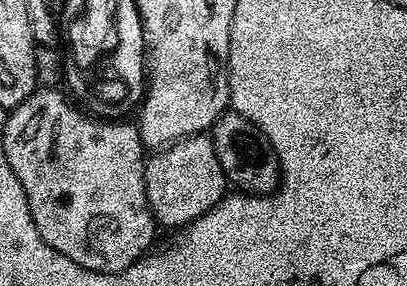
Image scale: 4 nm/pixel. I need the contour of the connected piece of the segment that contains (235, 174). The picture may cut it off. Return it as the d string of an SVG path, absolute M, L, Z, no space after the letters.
M227 110L215 122L208 135L214 143L216 158L220 158L220 166L227 181L242 191L239 193L249 194L254 198L266 198L279 191L280 169L276 154L266 140L266 133L259 130L252 122L248 122L248 118L233 110Z

